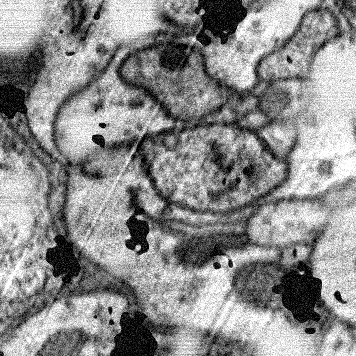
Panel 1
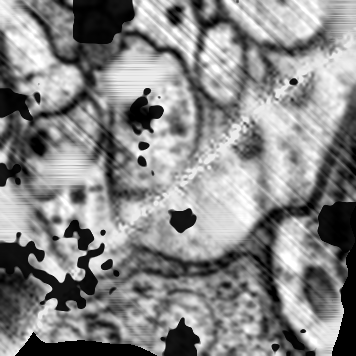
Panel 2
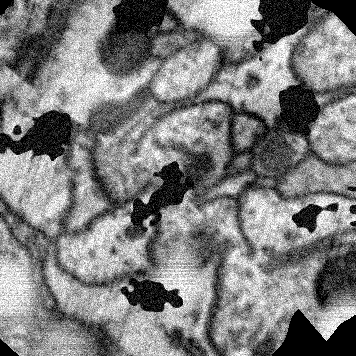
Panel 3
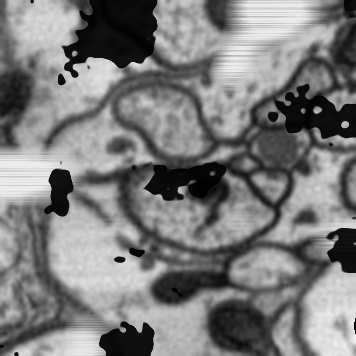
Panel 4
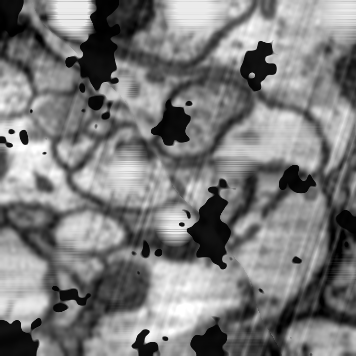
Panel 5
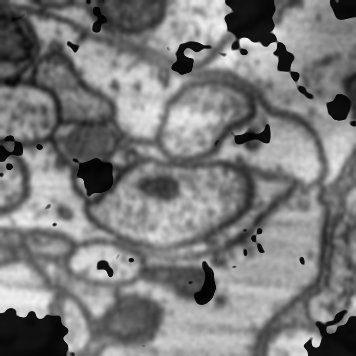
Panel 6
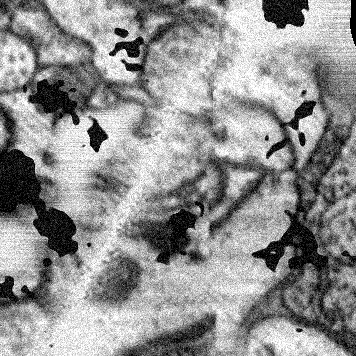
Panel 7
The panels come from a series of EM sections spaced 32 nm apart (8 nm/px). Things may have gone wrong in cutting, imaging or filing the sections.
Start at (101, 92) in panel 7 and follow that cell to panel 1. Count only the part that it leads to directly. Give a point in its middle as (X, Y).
(256, 120)

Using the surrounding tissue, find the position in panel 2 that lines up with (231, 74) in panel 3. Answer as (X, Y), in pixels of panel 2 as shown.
(191, 31)

